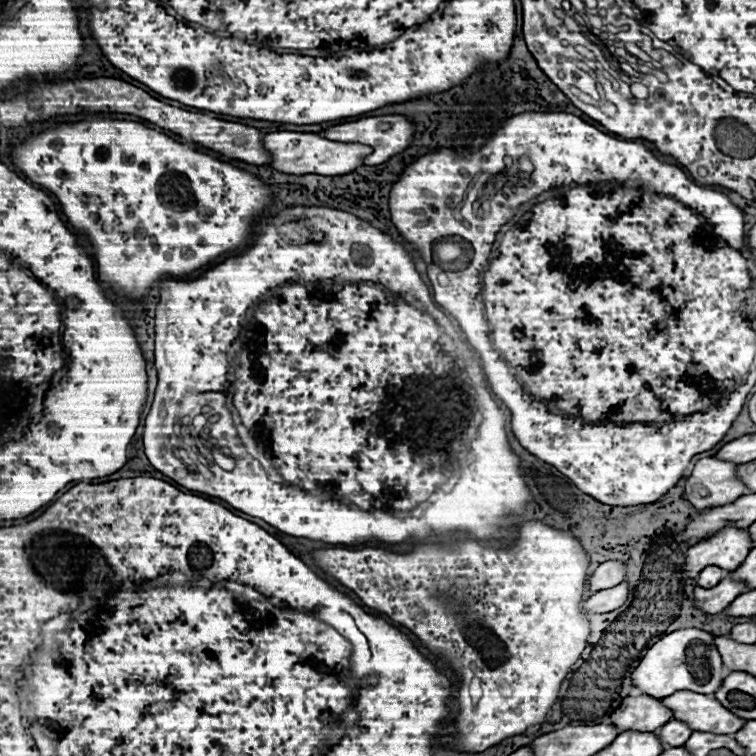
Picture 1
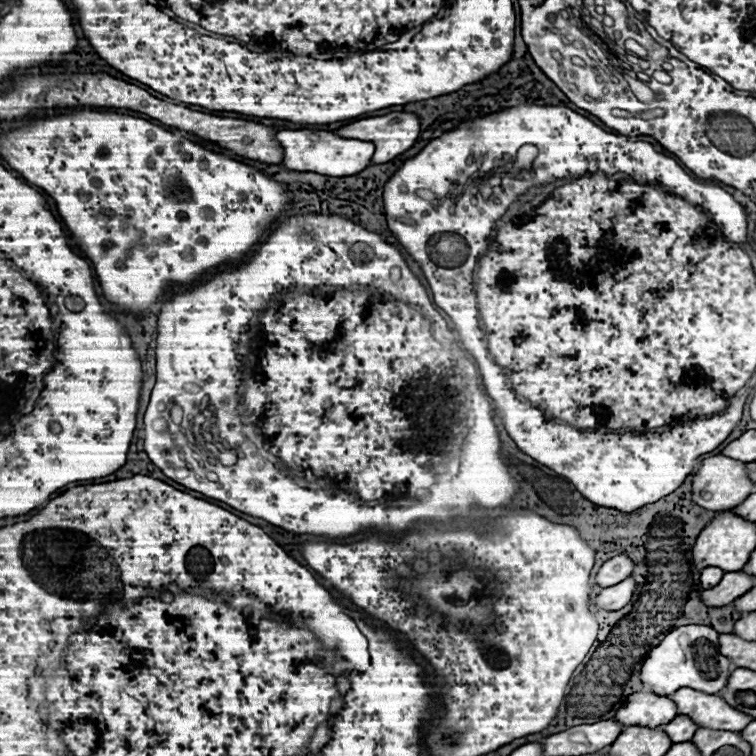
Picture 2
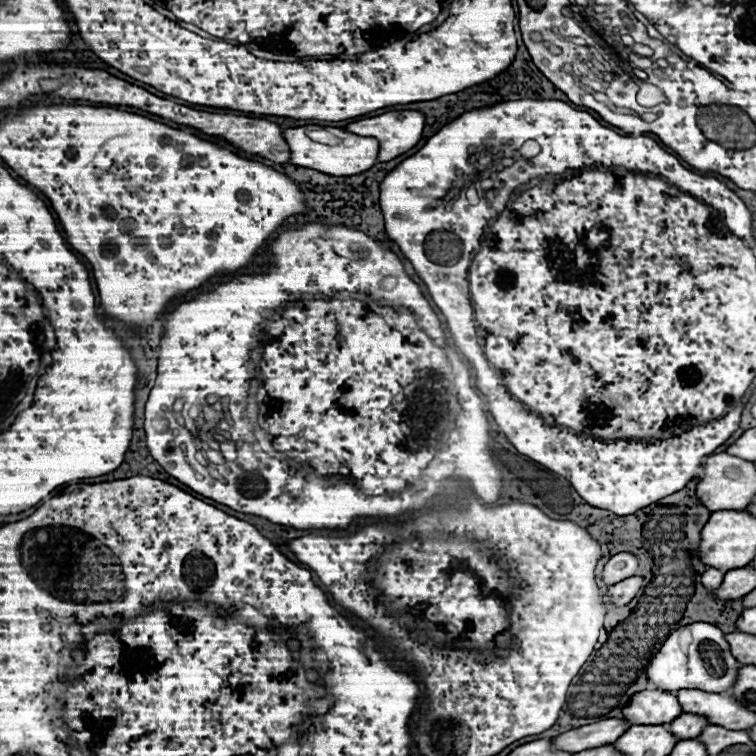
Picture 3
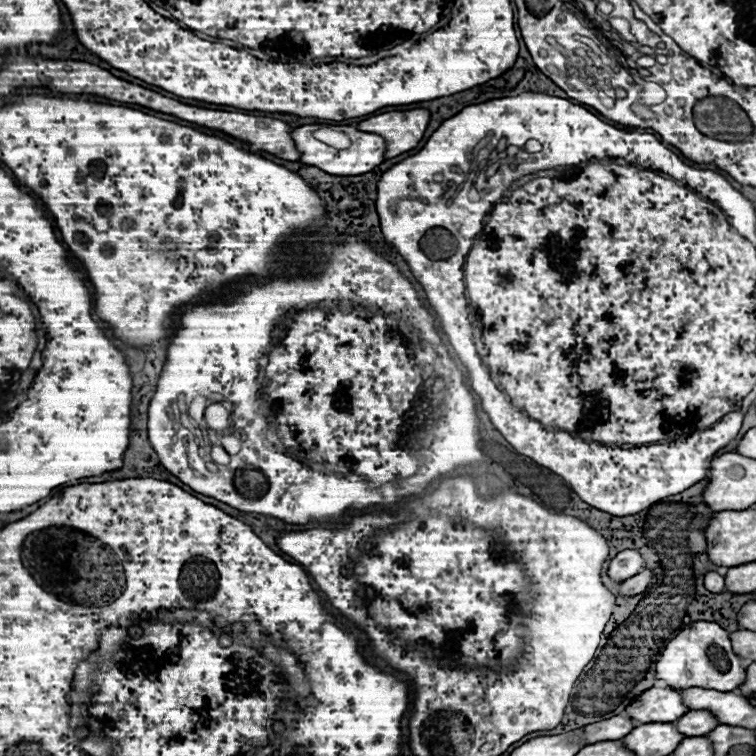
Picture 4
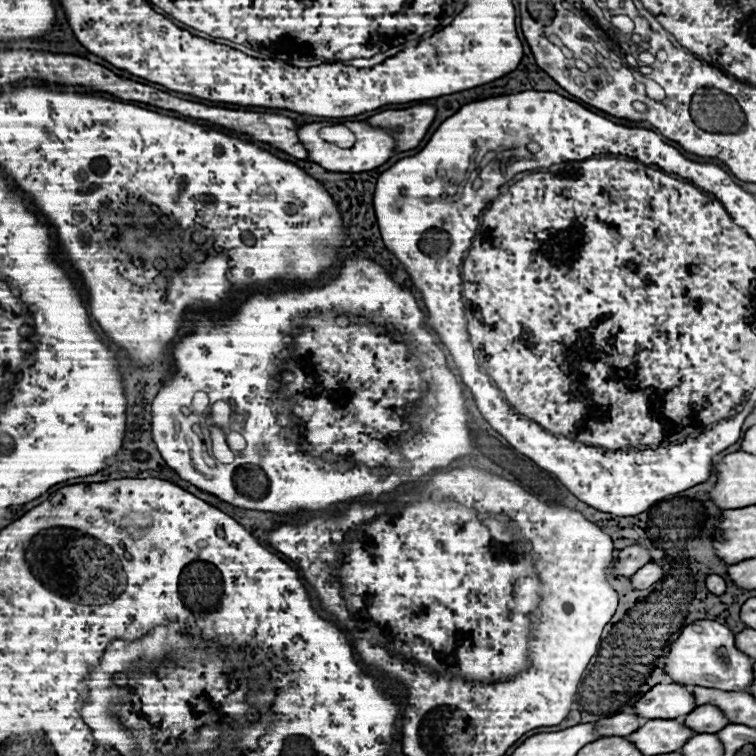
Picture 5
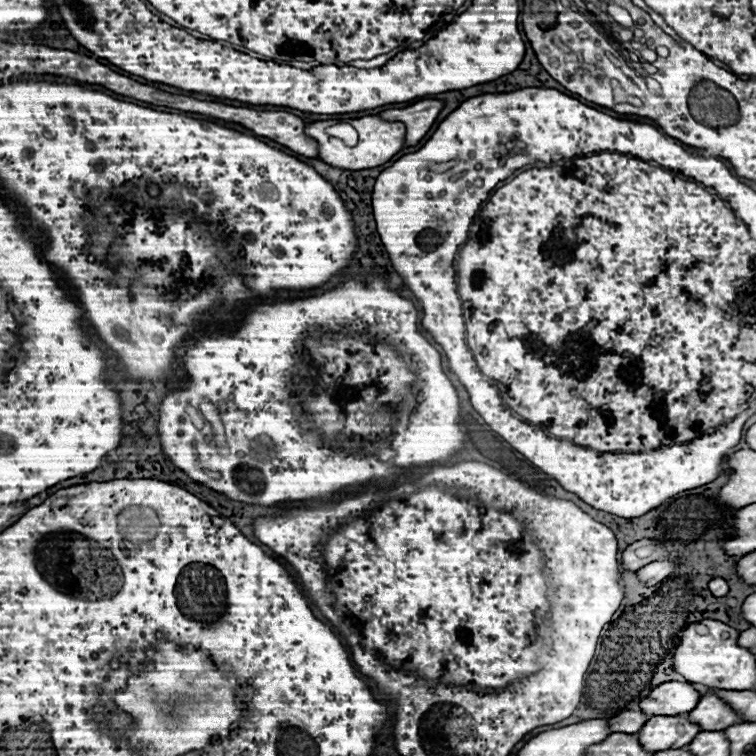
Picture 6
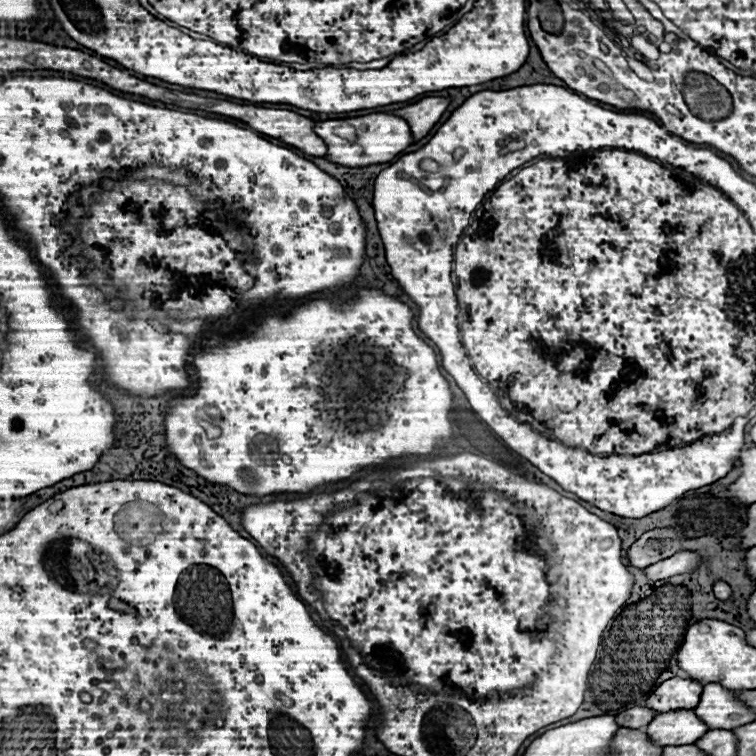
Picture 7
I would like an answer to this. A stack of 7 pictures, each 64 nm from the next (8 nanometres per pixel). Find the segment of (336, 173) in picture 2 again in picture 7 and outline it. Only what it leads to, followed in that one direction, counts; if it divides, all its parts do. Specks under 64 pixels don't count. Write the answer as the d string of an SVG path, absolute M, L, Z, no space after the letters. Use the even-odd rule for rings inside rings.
M378 112L378 114L366 114L366 116L358 116L358 118L346 118L346 120L326 120L326 122L318 122L314 126L314 132L324 140L324 144L328 146L328 154L326 158L334 164L340 166L370 166L370 164L384 164L390 162L396 154L400 154L404 148L408 148L414 140L410 136L410 126L406 120L386 114L386 112ZM340 124L350 124L356 128L358 140L356 144L350 144L348 140L332 134L332 130Z

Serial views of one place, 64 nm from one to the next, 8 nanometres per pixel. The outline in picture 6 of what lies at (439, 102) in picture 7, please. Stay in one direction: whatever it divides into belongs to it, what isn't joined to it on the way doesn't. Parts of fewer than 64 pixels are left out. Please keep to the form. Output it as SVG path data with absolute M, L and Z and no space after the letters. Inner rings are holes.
M420 100L408 108L402 108L402 110L384 110L378 116L382 120L402 122L406 126L404 146L408 148L408 146L416 146L426 136L426 132L438 118L440 110L442 110L440 100Z

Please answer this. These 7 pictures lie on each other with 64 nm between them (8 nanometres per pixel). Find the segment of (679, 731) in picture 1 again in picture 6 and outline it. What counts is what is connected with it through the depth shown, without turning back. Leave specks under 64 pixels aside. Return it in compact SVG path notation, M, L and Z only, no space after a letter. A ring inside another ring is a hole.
M714 694L700 698L698 706L688 714L688 718L692 724L702 726L700 730L724 730L734 722L742 722L738 720L738 714L734 714L734 710Z

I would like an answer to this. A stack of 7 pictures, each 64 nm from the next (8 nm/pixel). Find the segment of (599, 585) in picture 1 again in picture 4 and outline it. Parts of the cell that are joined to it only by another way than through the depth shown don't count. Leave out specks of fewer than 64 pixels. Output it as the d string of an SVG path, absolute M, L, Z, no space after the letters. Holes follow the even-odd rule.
M622 550L620 554L616 554L610 560L608 576L614 582L622 582L622 580L632 578L634 574L638 574L642 566L644 566L644 560L642 560L640 552L636 552L636 550Z

